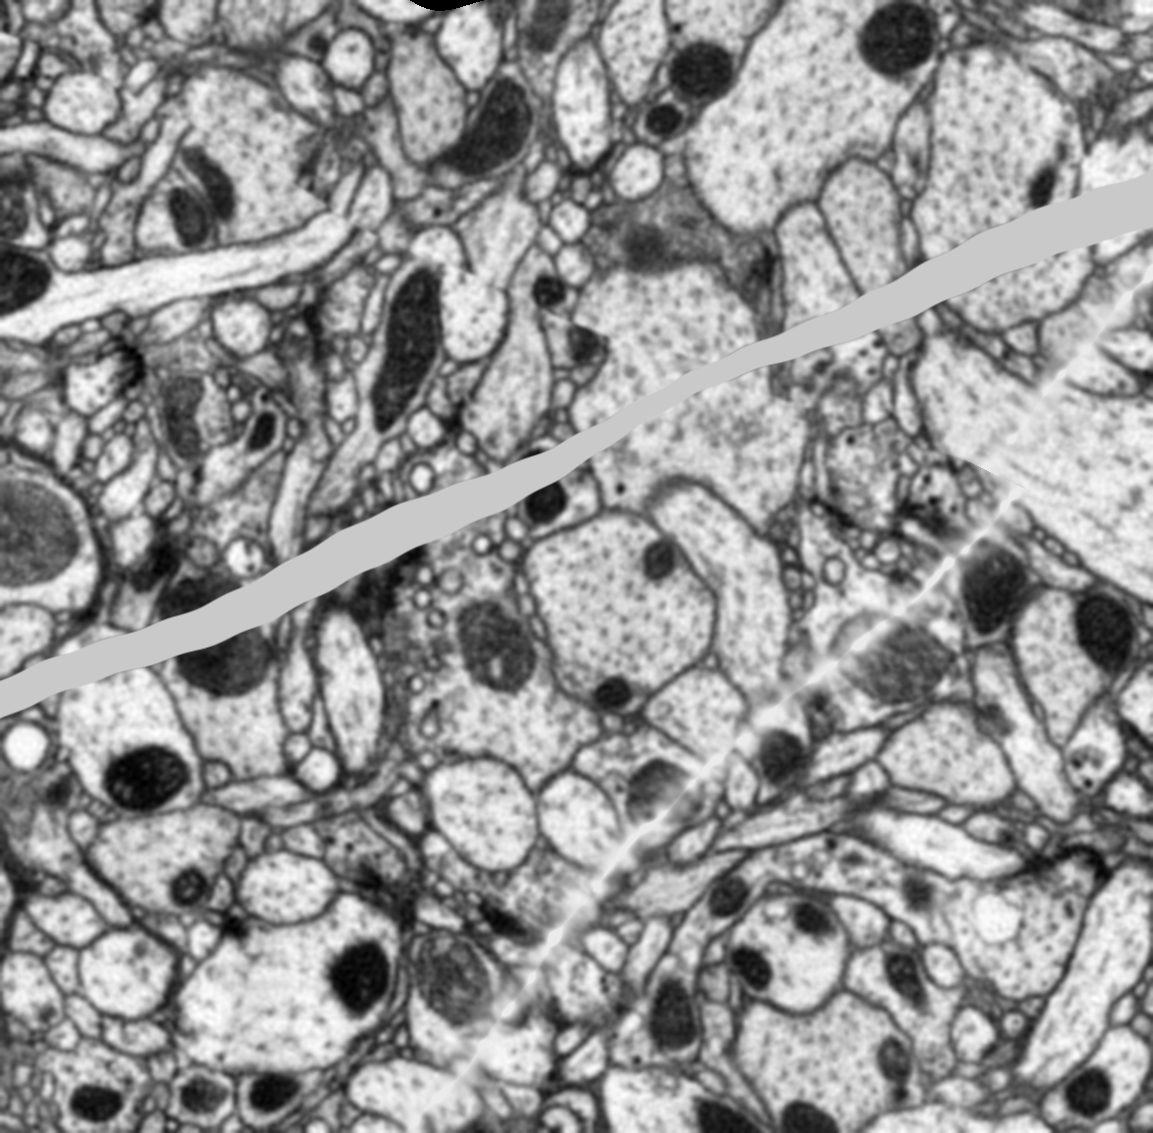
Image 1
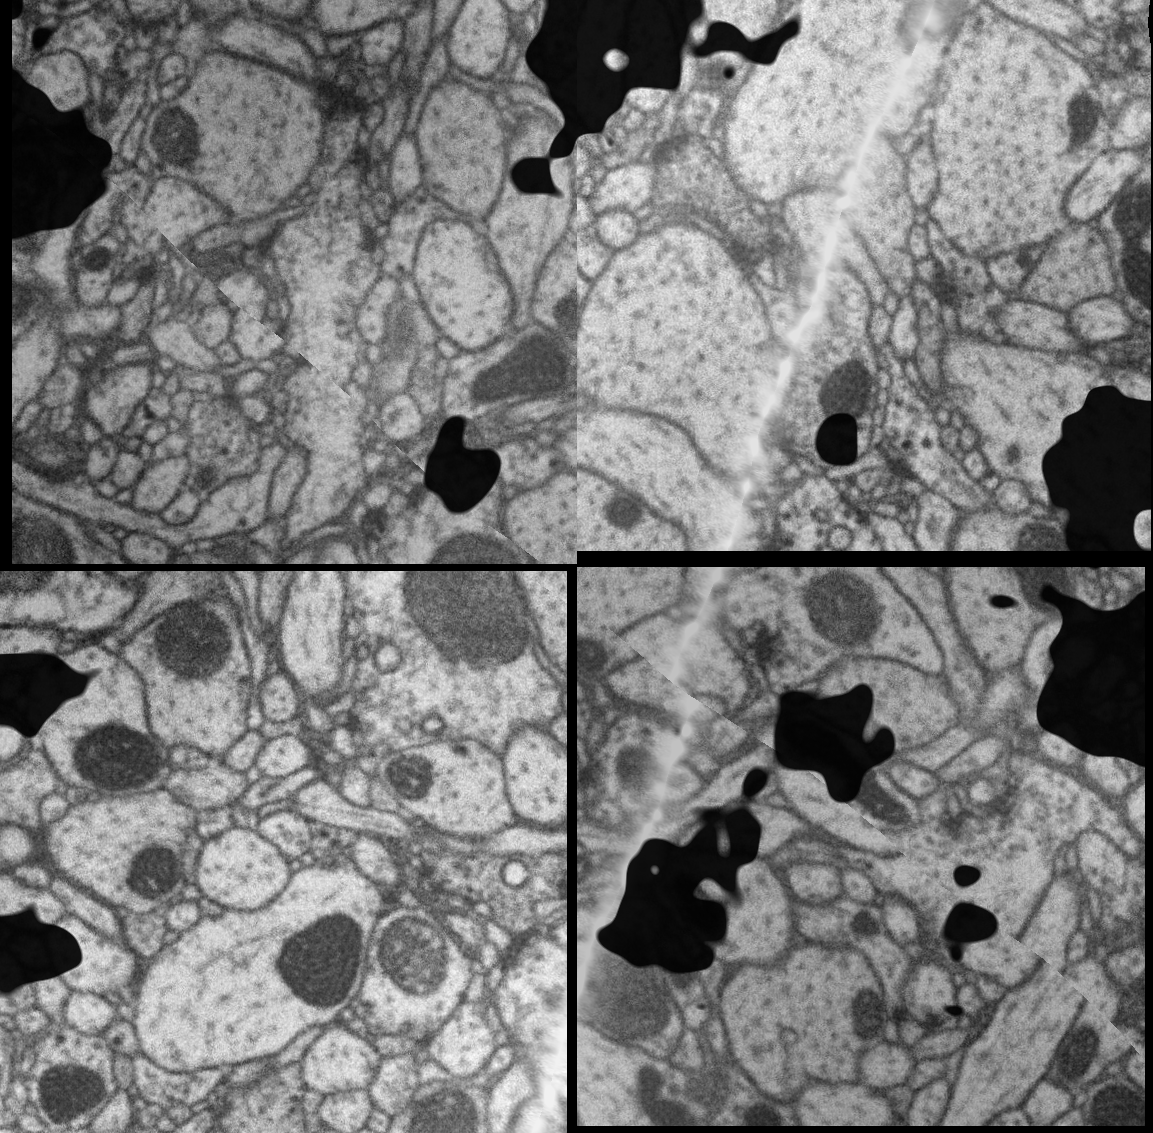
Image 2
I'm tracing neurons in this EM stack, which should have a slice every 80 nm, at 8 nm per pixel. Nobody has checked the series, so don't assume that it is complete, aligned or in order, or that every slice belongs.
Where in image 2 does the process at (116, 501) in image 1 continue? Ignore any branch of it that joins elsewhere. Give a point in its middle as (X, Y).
(159, 487)

